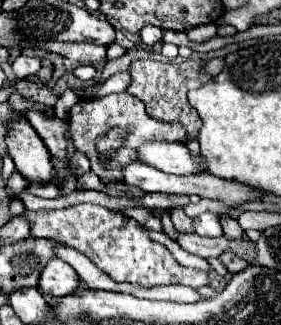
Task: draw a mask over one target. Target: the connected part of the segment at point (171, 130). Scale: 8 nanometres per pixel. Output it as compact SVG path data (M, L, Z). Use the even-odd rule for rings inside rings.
M117 93L117 95L79 101L69 111L69 125L71 125L71 137L73 137L73 143L75 143L75 149L83 151L89 157L91 169L99 177L119 177L119 165L125 165L127 161L135 161L137 159L135 149L143 141L171 141L171 143L173 141L185 141L185 129L181 125L171 125L171 123L161 123L161 121L151 119L145 113L145 105L129 93ZM115 127L125 129L127 135L123 137L121 149L113 151L111 157L107 157L107 161L103 163L101 157L99 157L99 151L95 147L95 139L105 135L107 131L111 131Z

